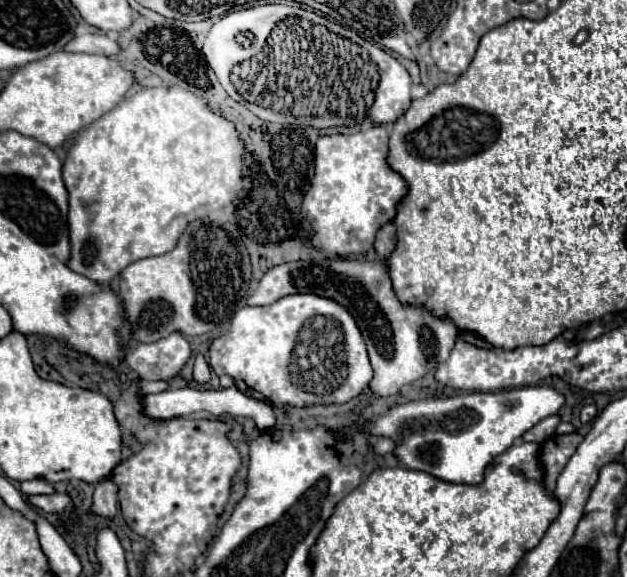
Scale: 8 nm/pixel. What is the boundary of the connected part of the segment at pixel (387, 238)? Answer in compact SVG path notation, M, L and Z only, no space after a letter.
M387 223L379 229L377 239L375 239L375 251L379 255L379 259L387 257L391 251L395 249L395 225Z

